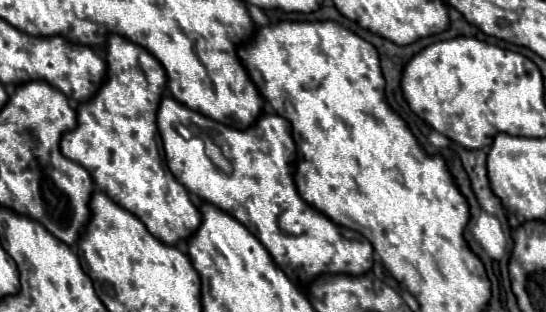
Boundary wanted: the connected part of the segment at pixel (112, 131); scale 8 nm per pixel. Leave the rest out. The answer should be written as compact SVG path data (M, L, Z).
M110 35L106 43L106 61L108 61L108 79L100 87L100 91L78 109L78 127L68 131L62 137L62 153L70 159L80 163L94 179L98 191L106 193L114 203L122 205L126 211L134 213L148 231L158 237L166 245L178 245L180 241L188 241L200 227L202 215L190 199L190 193L184 185L180 185L170 169L166 169L160 151L160 135L156 127L156 113L160 107L160 99L166 91L166 71L162 63L132 41Z

